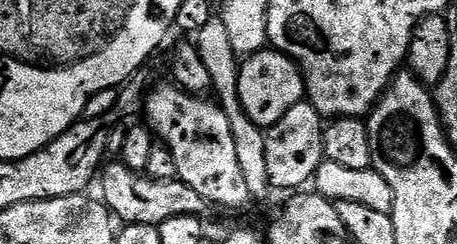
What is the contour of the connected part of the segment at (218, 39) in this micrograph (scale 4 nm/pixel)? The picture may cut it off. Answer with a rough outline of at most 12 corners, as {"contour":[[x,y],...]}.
{"contour":[[215,17],[196,32],[200,61],[230,118],[251,200],[272,191],[263,128],[242,111],[240,57]]}

